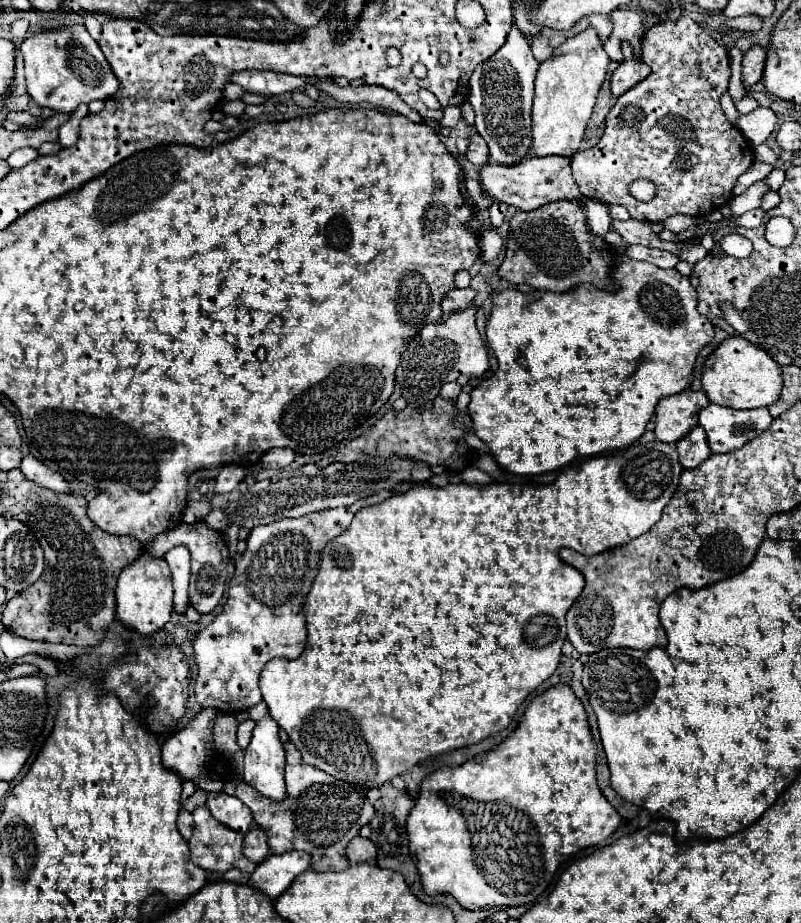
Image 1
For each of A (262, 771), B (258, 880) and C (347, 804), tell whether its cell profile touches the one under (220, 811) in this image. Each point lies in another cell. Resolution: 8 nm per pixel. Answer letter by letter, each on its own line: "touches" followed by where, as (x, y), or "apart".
A: apart
B: apart
C: touches (242, 802)

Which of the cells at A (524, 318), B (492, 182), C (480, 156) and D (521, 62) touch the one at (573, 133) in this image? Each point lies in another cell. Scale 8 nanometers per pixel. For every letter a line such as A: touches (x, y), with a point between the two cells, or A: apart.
A: apart
B: touches (549, 155)
C: apart
D: touches (530, 110)

